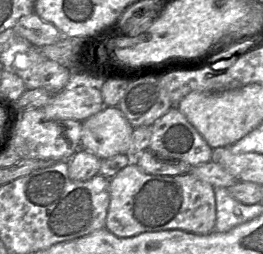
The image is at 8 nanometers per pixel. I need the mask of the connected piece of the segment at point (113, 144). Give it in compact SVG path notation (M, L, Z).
M105 106L81 124L81 149L101 159L111 158L118 154L132 156L134 127L118 107Z

